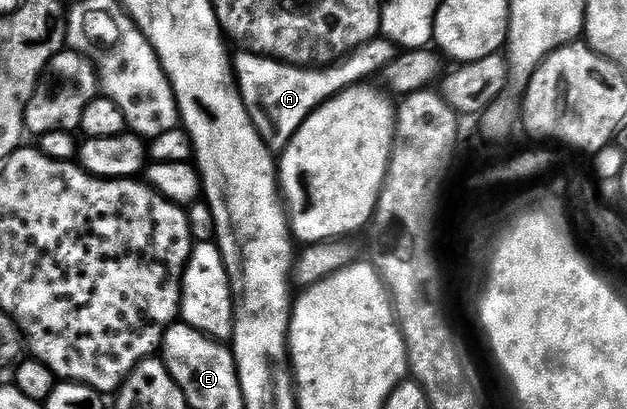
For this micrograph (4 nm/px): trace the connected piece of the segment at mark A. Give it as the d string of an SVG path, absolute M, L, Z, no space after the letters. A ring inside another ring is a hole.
M379 36L345 58L321 68L295 66L261 52L246 53L250 54L235 53L232 58L238 90L248 108L248 116L264 144L272 152L281 152L315 109L336 97L342 90L365 83L373 74L375 77L394 59L396 47L387 38Z

